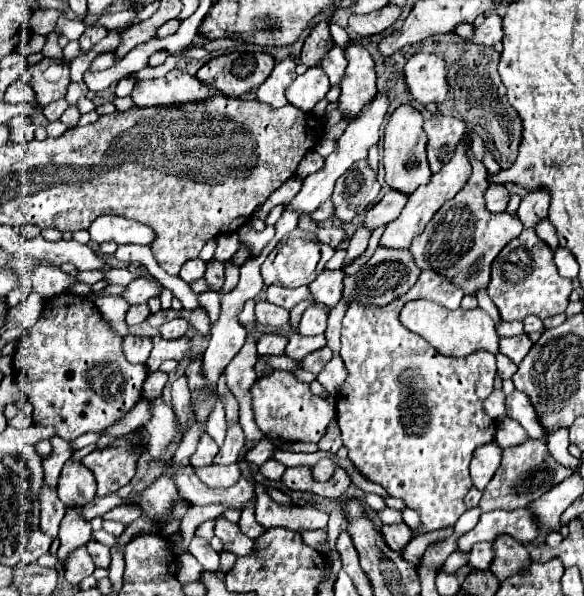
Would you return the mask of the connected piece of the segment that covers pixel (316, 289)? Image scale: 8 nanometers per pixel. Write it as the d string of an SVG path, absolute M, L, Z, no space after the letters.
M323 270L321 276L308 285L309 292L317 302L333 308L342 296L343 276L341 270Z

